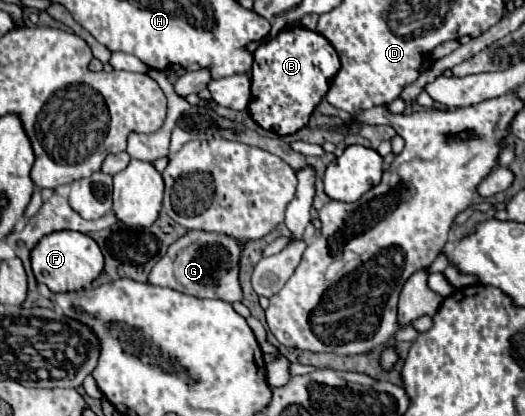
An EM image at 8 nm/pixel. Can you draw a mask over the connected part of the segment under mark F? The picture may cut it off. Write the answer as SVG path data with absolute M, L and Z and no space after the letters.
M57 231L45 235L31 251L31 267L39 285L47 285L53 293L79 291L93 283L93 279L103 271L103 253L99 245L89 239L89 235L77 231Z

